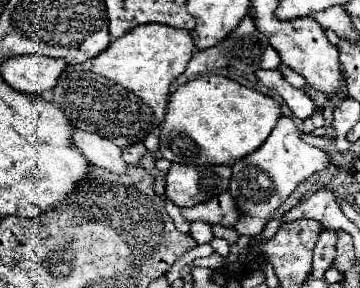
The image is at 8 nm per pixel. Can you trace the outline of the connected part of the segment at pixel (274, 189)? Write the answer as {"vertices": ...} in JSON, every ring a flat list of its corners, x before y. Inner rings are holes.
{"vertices":[[281,117,277,127,271,131,267,141,247,157,239,159,233,165,233,177,229,183,229,193,233,195,237,209,239,209,239,219,233,225,233,229,239,235,255,237,259,235,273,213,283,205,283,201,295,191,295,187,313,175,315,171,325,169,331,163,331,155,307,145,301,137,301,131,289,117]]}

